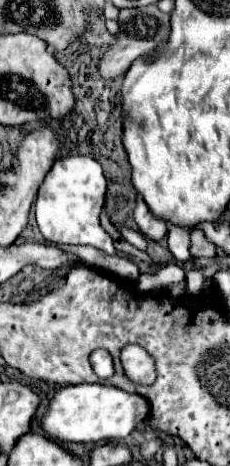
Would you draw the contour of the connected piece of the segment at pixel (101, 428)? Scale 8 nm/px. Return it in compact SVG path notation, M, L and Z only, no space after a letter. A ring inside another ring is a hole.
M77 384L57 390L47 414L43 416L43 430L61 442L123 440L145 420L145 416L149 416L149 402L139 394L129 394L105 384Z

